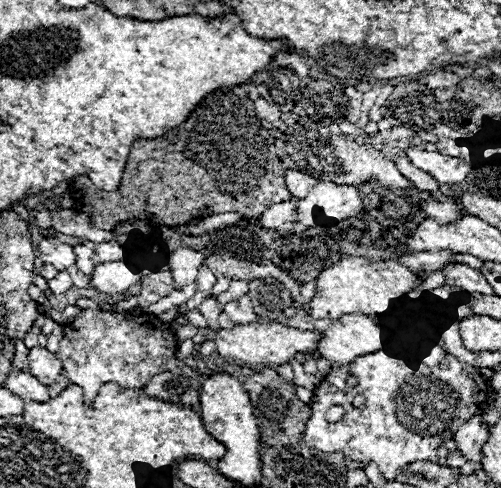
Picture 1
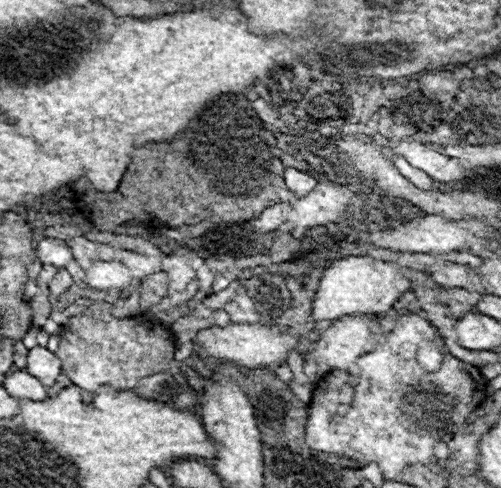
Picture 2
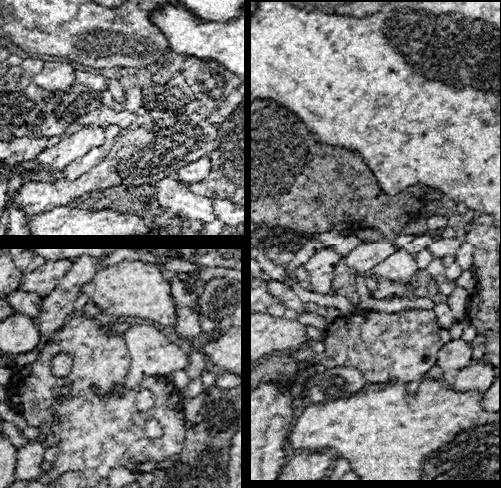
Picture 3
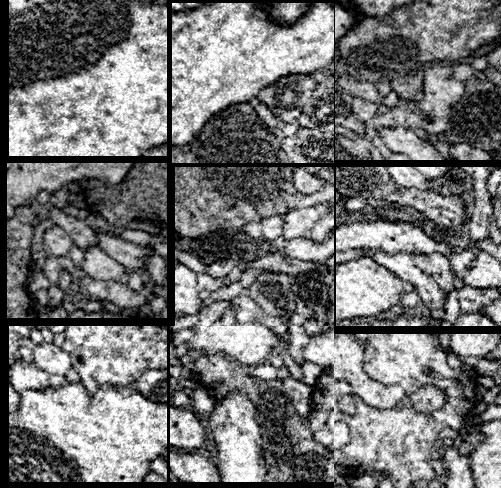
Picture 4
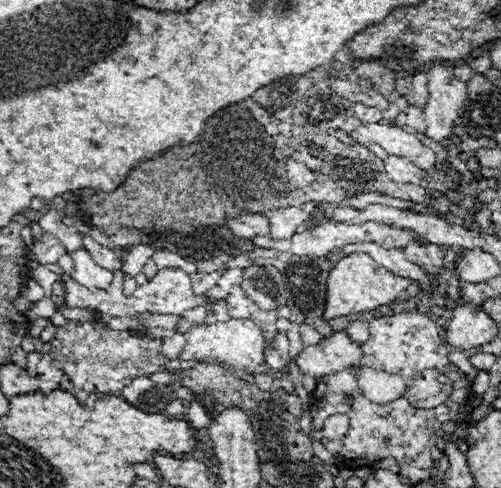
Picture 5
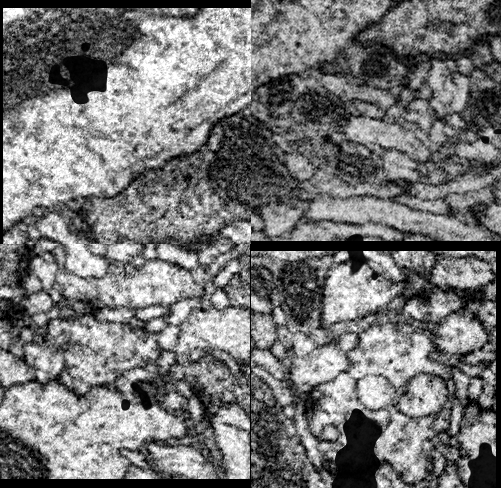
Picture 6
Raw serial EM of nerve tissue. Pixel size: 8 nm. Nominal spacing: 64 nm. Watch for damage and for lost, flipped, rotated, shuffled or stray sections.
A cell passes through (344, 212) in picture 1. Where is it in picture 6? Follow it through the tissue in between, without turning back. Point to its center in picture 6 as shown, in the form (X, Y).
(278, 219)

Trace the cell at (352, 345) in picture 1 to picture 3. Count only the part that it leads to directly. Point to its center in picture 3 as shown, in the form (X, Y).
(151, 354)

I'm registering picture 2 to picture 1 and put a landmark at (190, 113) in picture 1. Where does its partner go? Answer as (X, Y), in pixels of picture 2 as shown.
(190, 113)

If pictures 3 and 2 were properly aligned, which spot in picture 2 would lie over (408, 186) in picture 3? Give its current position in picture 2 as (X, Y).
(90, 184)

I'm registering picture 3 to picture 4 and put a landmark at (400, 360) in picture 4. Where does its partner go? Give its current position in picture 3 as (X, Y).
(90, 356)

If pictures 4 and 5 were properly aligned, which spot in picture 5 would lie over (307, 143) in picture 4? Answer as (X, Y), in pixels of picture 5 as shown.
(303, 141)

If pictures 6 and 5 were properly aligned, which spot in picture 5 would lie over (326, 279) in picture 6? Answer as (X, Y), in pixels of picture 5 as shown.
(332, 272)

